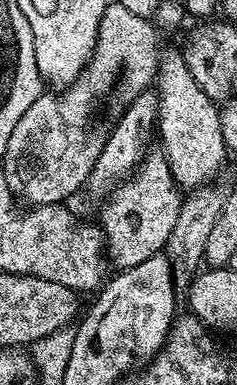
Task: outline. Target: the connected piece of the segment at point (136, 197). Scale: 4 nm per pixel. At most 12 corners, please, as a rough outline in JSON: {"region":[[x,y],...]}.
{"region":[[144,156],[102,201],[110,263],[160,255],[184,193],[166,156]]}

